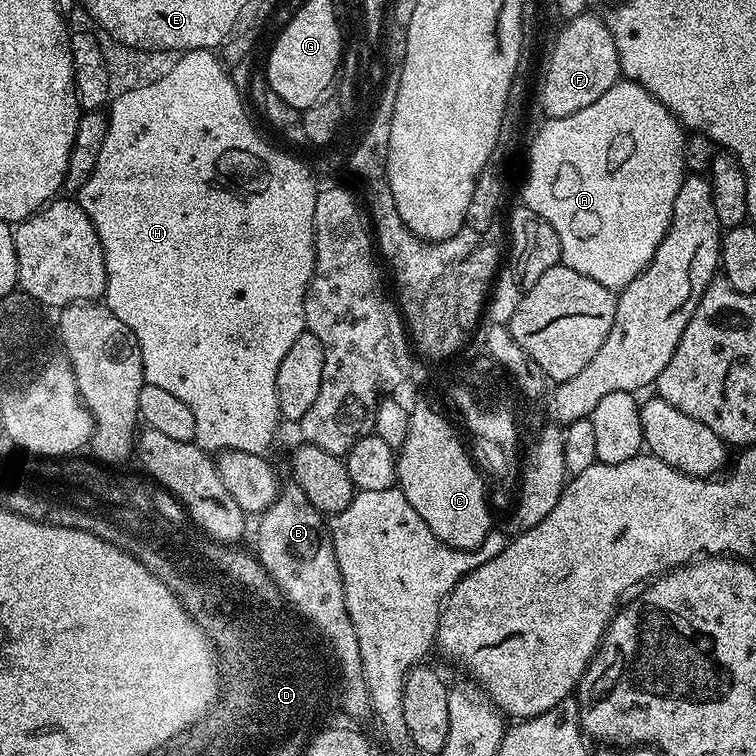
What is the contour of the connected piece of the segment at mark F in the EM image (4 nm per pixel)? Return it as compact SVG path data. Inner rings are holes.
M583 14L569 19L550 52L540 90L540 102L545 112L543 115L547 119L569 117L583 107L590 106L602 98L620 78L620 59L608 25L601 17L599 20L590 15Z

